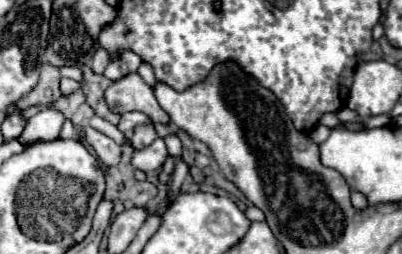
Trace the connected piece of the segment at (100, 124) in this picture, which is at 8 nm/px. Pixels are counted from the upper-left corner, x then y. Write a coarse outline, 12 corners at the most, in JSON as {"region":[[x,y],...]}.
{"region":[[99,117],[89,119],[89,125],[109,135],[115,143],[123,145],[125,135],[109,121]]}

